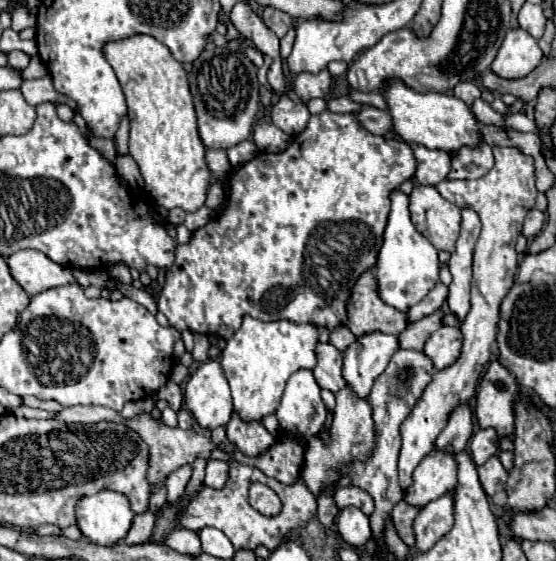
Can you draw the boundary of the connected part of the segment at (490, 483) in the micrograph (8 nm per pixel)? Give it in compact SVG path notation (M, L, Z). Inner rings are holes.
M494 454L494 456L490 456L490 458L486 460L486 464L478 466L478 476L480 476L480 484L482 484L484 492L486 492L488 496L494 496L496 492L502 492L502 490L504 490L508 472L506 472L504 466L500 464L498 454Z

